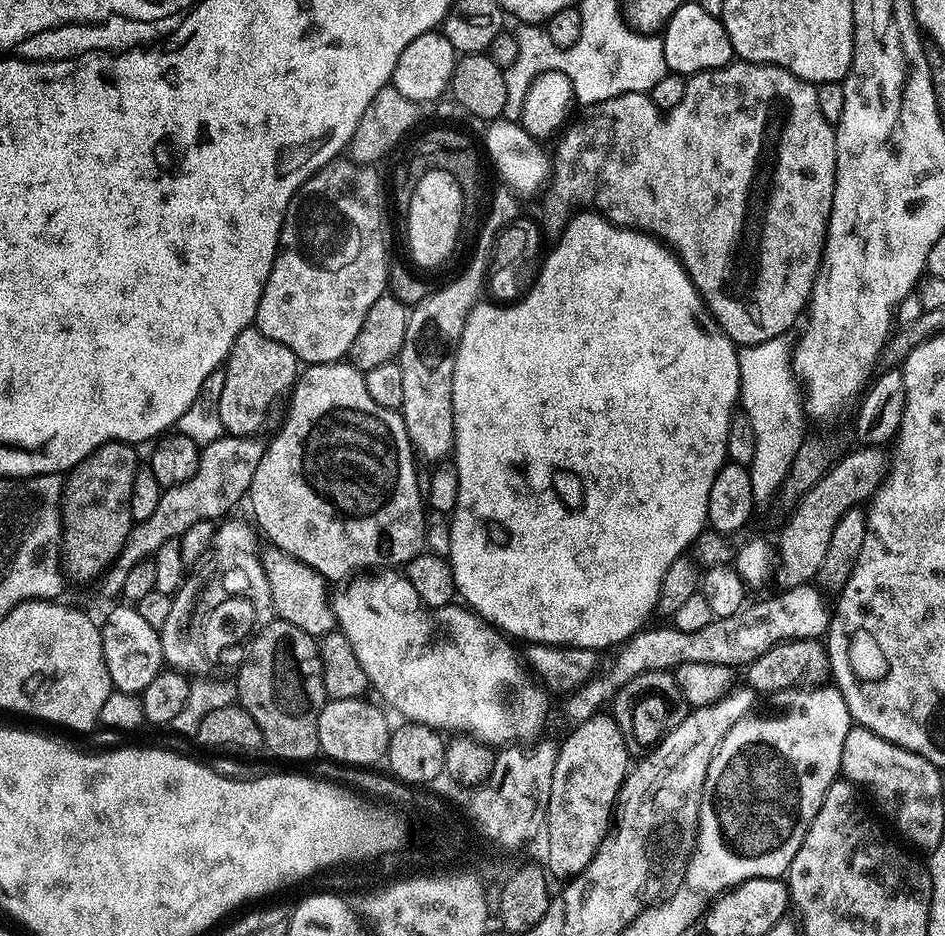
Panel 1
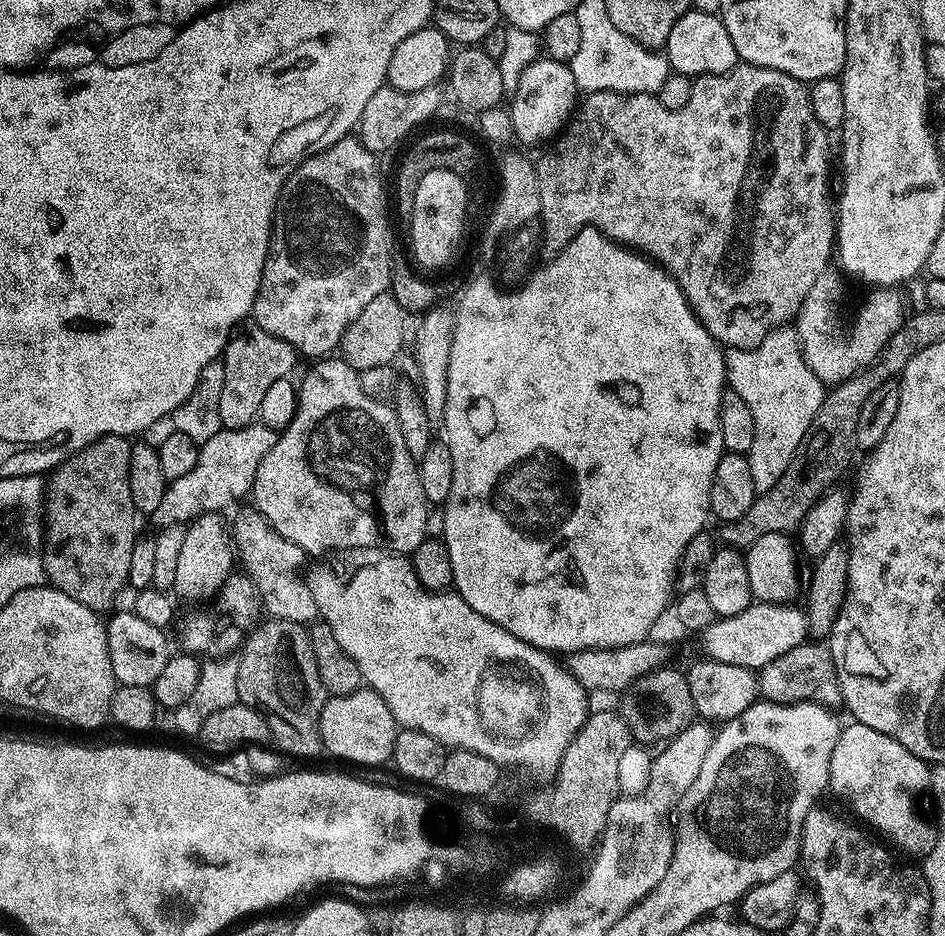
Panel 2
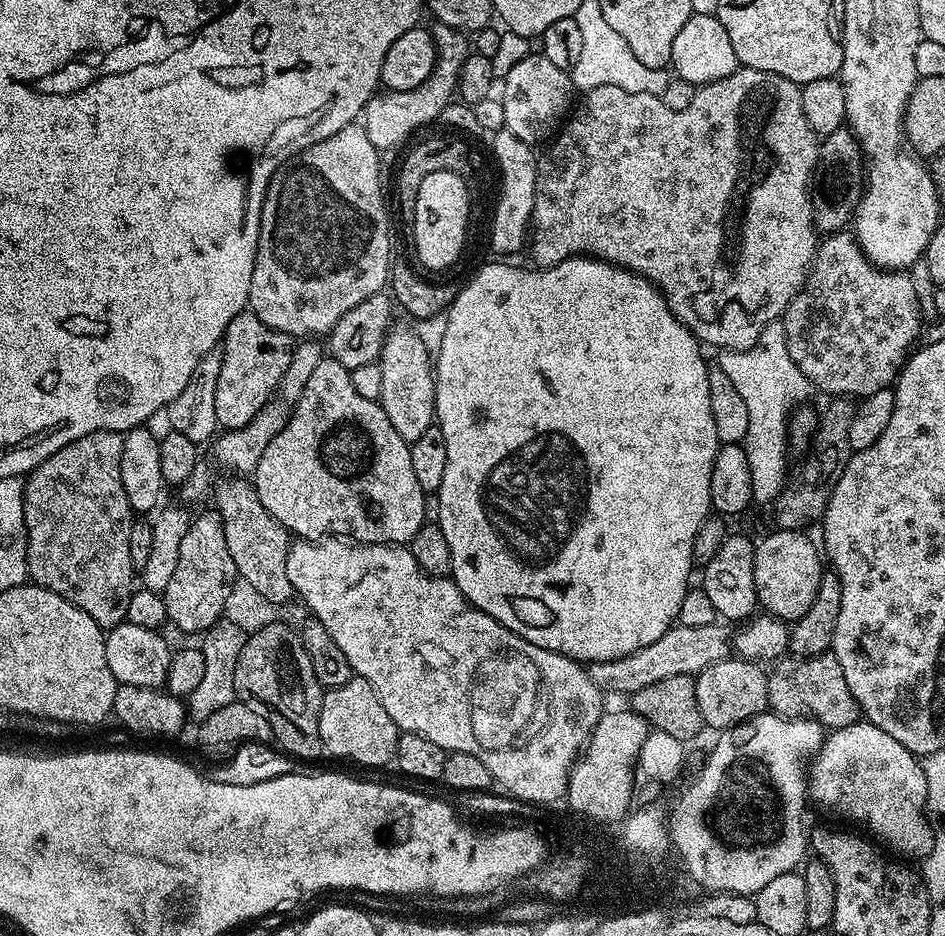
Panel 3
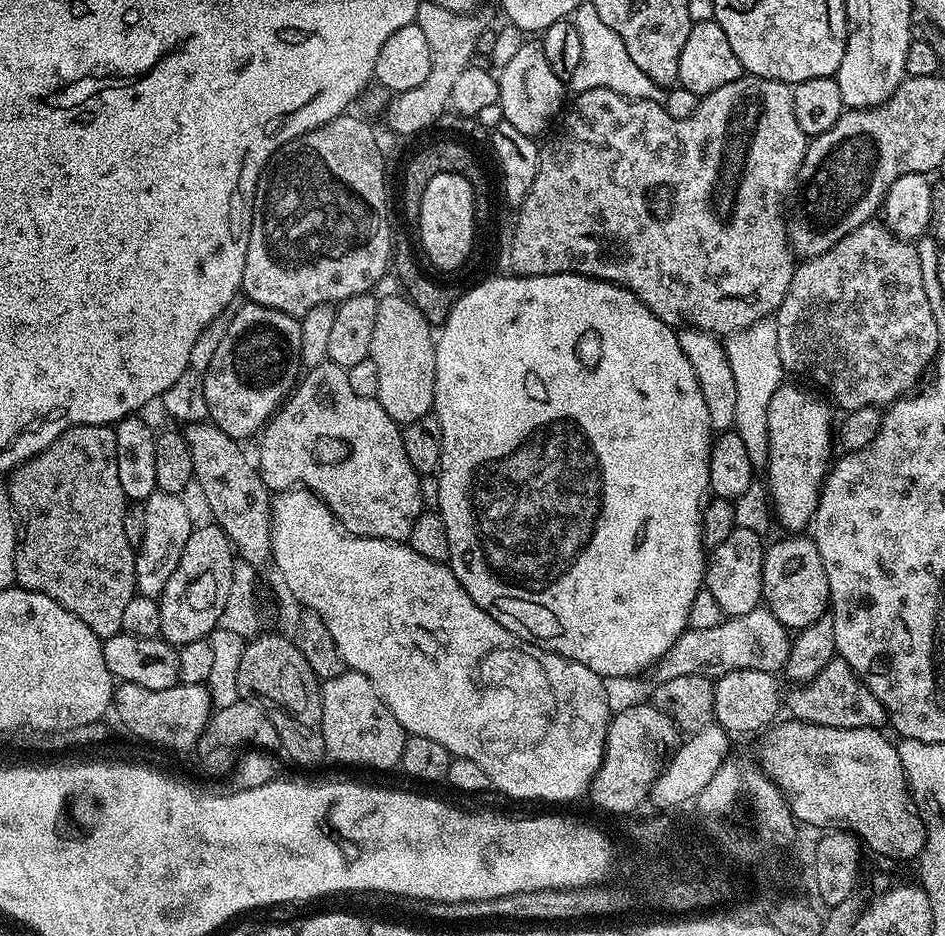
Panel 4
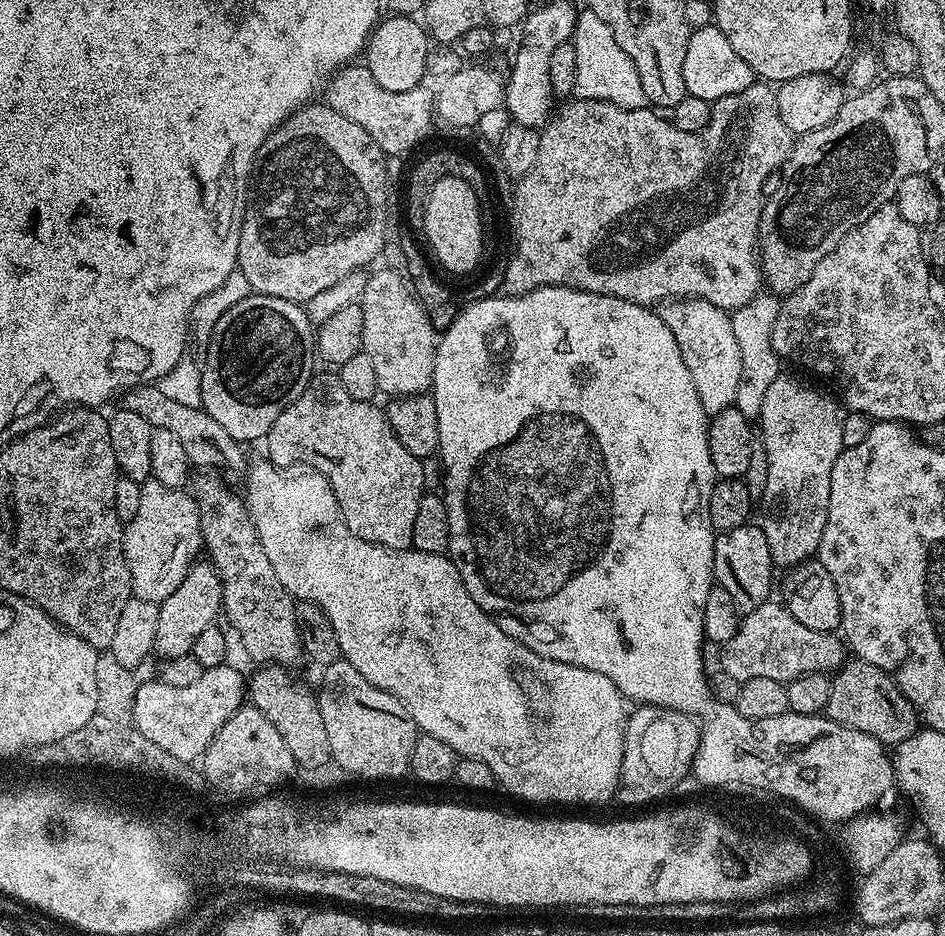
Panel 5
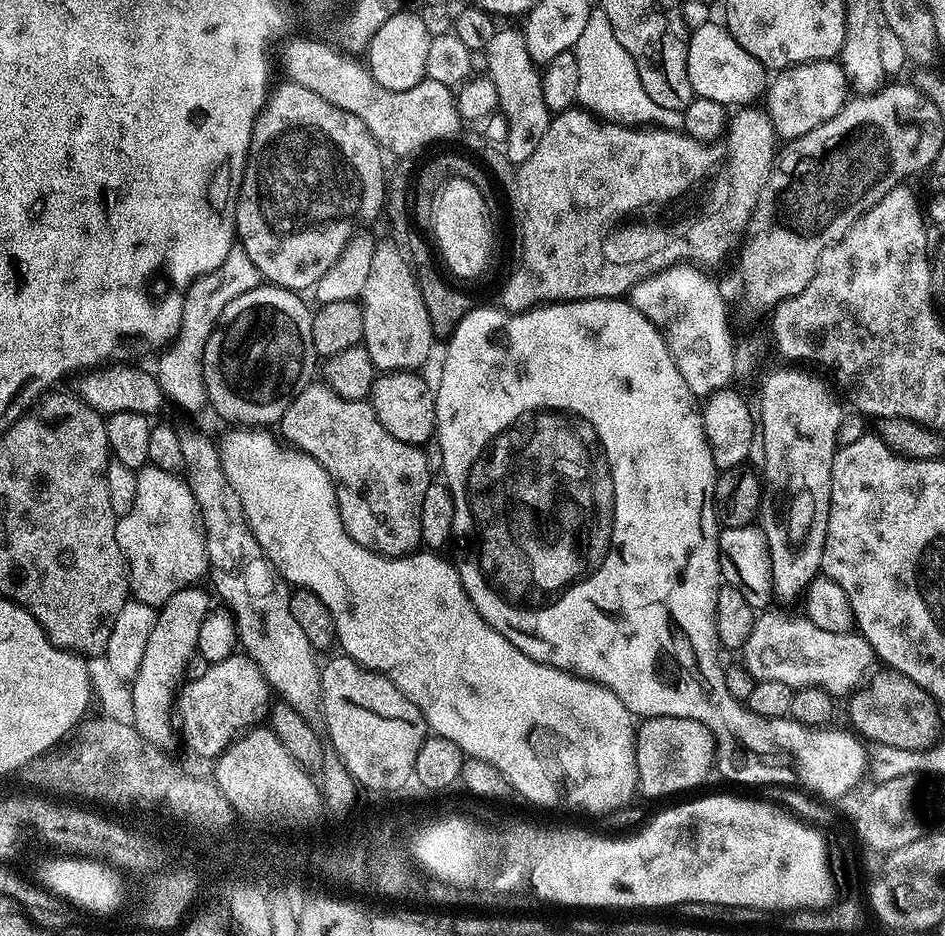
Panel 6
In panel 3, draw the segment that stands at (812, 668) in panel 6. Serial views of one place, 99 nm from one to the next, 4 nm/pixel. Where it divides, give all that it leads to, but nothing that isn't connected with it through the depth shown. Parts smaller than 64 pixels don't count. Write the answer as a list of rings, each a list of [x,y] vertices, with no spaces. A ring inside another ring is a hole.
[[[720,622],[710,626],[673,626],[666,634],[662,634],[662,638],[658,638],[658,642],[650,642],[650,646],[626,658],[587,665],[588,677],[594,682],[596,688],[605,693],[631,694],[642,690],[642,686],[651,686],[653,682],[658,682],[662,678],[674,678],[674,674],[692,676],[706,670],[712,663],[729,659],[730,632],[728,636],[723,626],[725,627]]]

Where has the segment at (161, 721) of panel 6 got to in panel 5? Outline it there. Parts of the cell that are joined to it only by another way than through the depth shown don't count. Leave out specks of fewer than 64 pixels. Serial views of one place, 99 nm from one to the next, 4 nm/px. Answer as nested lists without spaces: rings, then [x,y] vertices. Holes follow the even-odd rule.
[[[197,562],[189,568],[186,578],[182,578],[182,586],[170,594],[170,598],[162,601],[158,610],[158,638],[155,655],[164,660],[173,660],[179,656],[189,655],[194,646],[194,638],[202,634],[202,630],[213,627],[217,623],[216,615],[222,612],[222,582],[216,567],[211,562]]]

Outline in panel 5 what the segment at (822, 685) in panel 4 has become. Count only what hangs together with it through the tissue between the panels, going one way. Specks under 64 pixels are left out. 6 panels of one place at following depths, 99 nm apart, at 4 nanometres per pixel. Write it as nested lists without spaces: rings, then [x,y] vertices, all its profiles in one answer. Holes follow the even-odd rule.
[[[849,659],[840,665],[831,677],[830,698],[823,715],[852,730],[862,731],[878,739],[885,746],[906,742],[918,730],[918,717],[912,704],[897,688],[895,680],[888,673],[870,666],[865,660]]]

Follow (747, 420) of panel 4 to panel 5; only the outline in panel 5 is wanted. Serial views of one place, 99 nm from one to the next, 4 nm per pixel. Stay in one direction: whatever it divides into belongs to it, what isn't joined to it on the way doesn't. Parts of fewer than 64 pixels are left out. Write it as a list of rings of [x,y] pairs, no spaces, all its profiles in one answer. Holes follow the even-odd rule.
[[[761,294],[731,313],[734,338],[742,354],[742,374],[738,377],[738,394],[734,407],[750,421],[759,417],[766,390],[782,372],[782,361],[776,355],[772,341],[774,322],[778,322],[781,303],[781,297],[775,294]]]

